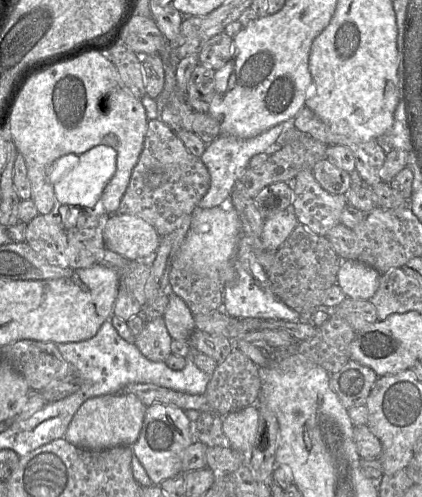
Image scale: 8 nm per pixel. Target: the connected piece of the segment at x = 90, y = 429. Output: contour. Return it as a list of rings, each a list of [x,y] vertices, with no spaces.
[[[113,394],[91,398],[75,413],[64,438],[72,445],[89,450],[116,446],[131,447],[138,439],[147,407],[132,394]]]

